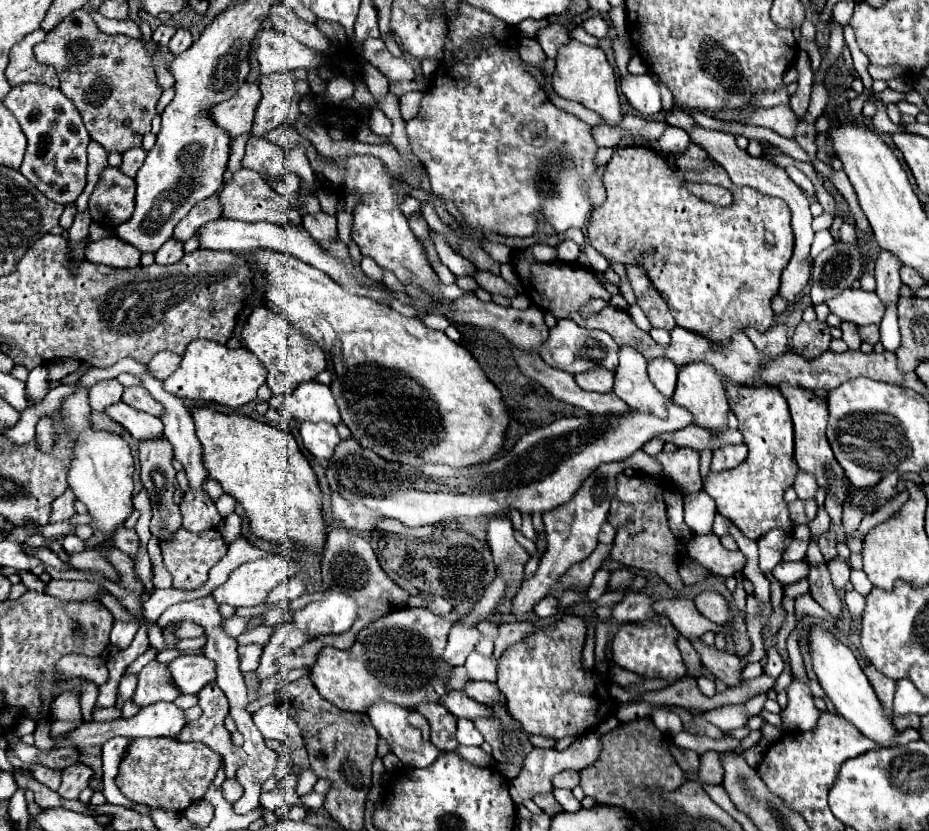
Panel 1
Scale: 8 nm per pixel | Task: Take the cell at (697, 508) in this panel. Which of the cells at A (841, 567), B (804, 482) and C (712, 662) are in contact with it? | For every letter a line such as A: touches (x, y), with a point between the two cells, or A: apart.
A: apart
B: apart
C: apart

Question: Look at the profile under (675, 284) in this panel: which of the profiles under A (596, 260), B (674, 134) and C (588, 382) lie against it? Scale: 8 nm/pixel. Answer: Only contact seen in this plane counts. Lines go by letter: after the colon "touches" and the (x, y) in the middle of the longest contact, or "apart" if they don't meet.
A: touches (598, 251)
B: touches (658, 151)
C: apart

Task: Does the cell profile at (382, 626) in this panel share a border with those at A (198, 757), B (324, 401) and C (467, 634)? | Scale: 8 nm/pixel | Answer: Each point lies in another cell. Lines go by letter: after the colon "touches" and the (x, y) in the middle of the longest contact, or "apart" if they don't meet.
A: apart
B: apart
C: touches (445, 648)

